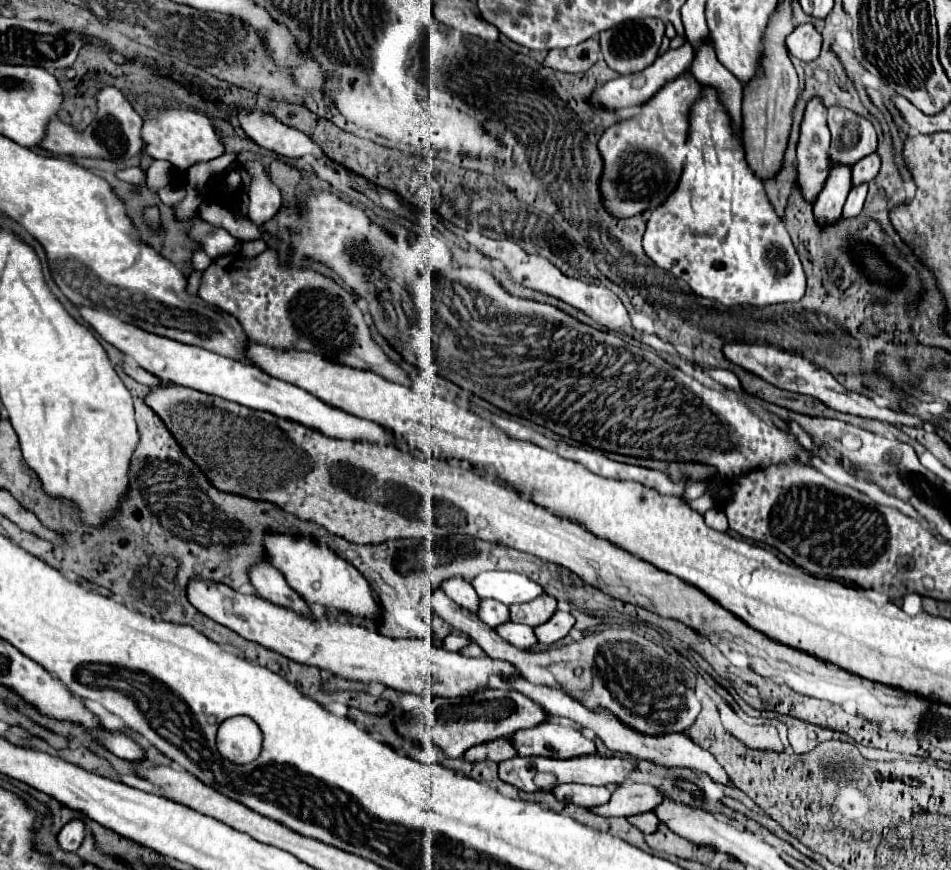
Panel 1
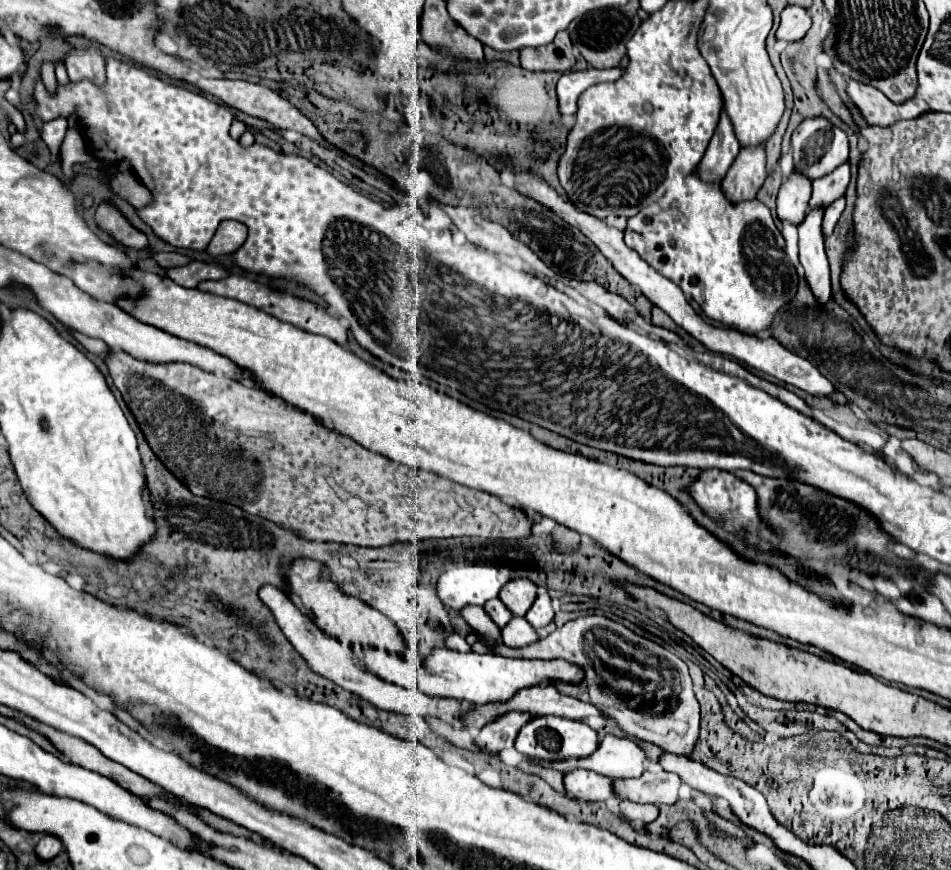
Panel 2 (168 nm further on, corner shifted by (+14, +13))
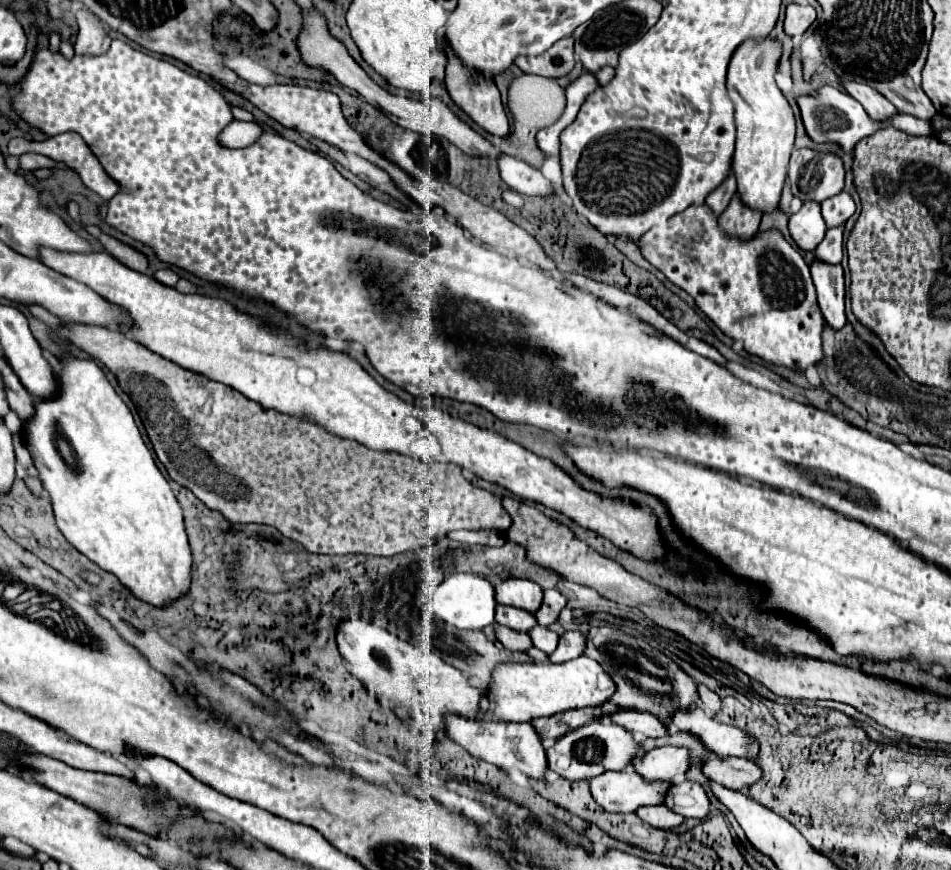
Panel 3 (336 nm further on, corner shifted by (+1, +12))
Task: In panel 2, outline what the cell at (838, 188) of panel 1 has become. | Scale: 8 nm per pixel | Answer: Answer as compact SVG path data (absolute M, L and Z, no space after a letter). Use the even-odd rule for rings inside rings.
M810 210L804 222L798 226L798 248L800 264L806 272L806 282L816 296L818 304L824 306L830 300L830 268L824 252L824 236L820 232L822 210Z

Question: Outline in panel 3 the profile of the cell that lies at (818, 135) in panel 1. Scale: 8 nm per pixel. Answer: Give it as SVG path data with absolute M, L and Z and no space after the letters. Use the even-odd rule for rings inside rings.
M805 201L799 213L793 213L789 219L789 231L793 241L805 249L815 251L825 235L825 221L821 217L821 207L817 201Z

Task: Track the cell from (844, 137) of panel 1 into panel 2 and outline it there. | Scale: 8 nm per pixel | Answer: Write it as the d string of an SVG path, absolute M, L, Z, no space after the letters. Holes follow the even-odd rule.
M808 118L792 134L792 156L794 168L808 176L808 180L816 180L828 172L834 172L840 164L844 164L844 160L848 160L848 136L824 118Z

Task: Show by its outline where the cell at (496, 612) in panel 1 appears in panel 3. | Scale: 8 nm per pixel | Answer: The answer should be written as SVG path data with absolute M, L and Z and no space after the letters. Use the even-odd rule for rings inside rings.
M497 605L495 611L495 621L501 625L507 625L515 631L529 631L533 625L537 625L533 613L525 611L525 609L517 609L517 607L509 607L509 605Z

